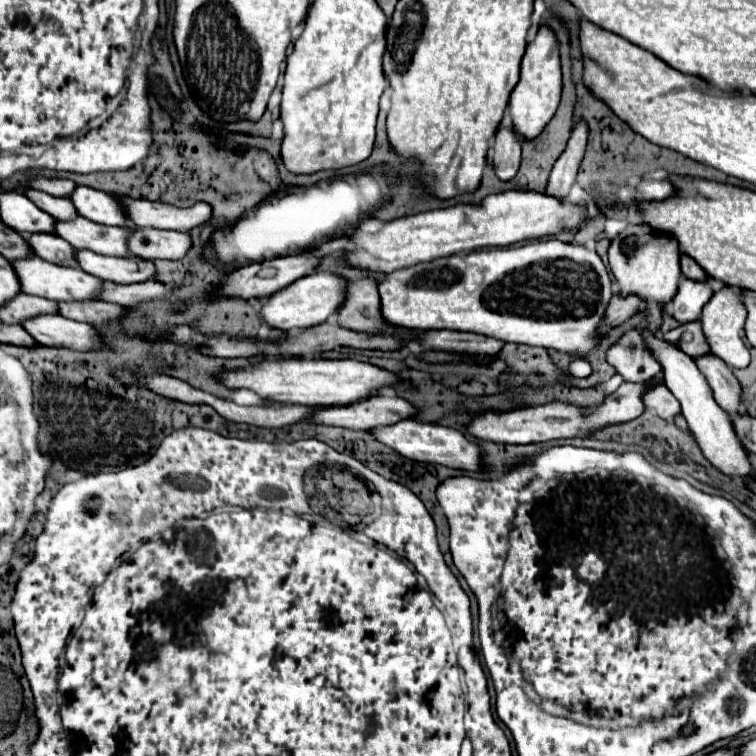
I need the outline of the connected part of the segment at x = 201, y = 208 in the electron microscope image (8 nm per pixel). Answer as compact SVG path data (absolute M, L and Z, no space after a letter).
M121 196L125 212L137 228L159 228L159 230L179 230L191 232L211 220L213 208L207 202L195 202L189 208L179 208L167 202L133 200Z

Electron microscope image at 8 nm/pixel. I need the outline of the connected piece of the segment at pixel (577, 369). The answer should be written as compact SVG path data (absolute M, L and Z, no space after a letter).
M577 358L577 360L571 362L571 366L569 366L569 374L577 376L577 378L589 376L589 374L591 374L591 366L589 366L589 362L585 362L583 358Z

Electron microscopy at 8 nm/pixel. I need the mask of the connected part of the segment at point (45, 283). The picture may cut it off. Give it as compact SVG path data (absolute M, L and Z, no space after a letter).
M39 256L33 258L25 258L25 260L13 260L11 262L15 272L19 274L21 280L21 290L25 294L33 294L33 296L41 296L53 302L85 302L85 300L95 300L101 296L101 290L105 286L103 280L87 274L85 270L81 270L79 266L59 266L59 264L51 264Z

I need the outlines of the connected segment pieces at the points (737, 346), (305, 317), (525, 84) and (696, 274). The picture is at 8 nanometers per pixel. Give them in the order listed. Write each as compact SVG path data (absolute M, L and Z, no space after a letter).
M723 286L719 292L715 292L711 296L707 306L703 306L701 324L703 324L703 332L707 336L707 342L711 346L711 352L715 356L723 358L727 362L727 366L731 366L731 368L745 368L749 364L749 350L745 348L745 344L739 336L743 330L743 324L745 324L745 316L747 316L747 310L743 310L743 292L737 290L735 286Z
M313 272L309 276L303 276L289 284L287 288L279 290L277 294L269 296L267 304L259 310L259 316L273 328L279 330L293 330L293 328L311 328L317 324L327 322L333 314L337 314L345 300L347 300L347 288L349 280L333 274L333 272Z
M545 24L539 28L537 36L527 44L523 62L521 62L521 78L511 92L509 100L509 116L515 132L521 138L535 138L539 130L553 118L561 98L561 58L559 58L559 40L555 32Z
M681 254L681 272L683 272L683 276L687 276L691 280L703 280L705 278L705 270L687 254Z

